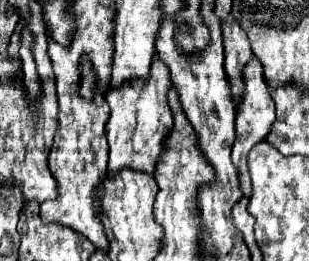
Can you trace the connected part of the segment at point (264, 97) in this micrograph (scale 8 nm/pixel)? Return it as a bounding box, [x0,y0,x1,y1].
[232,56,274,196]

